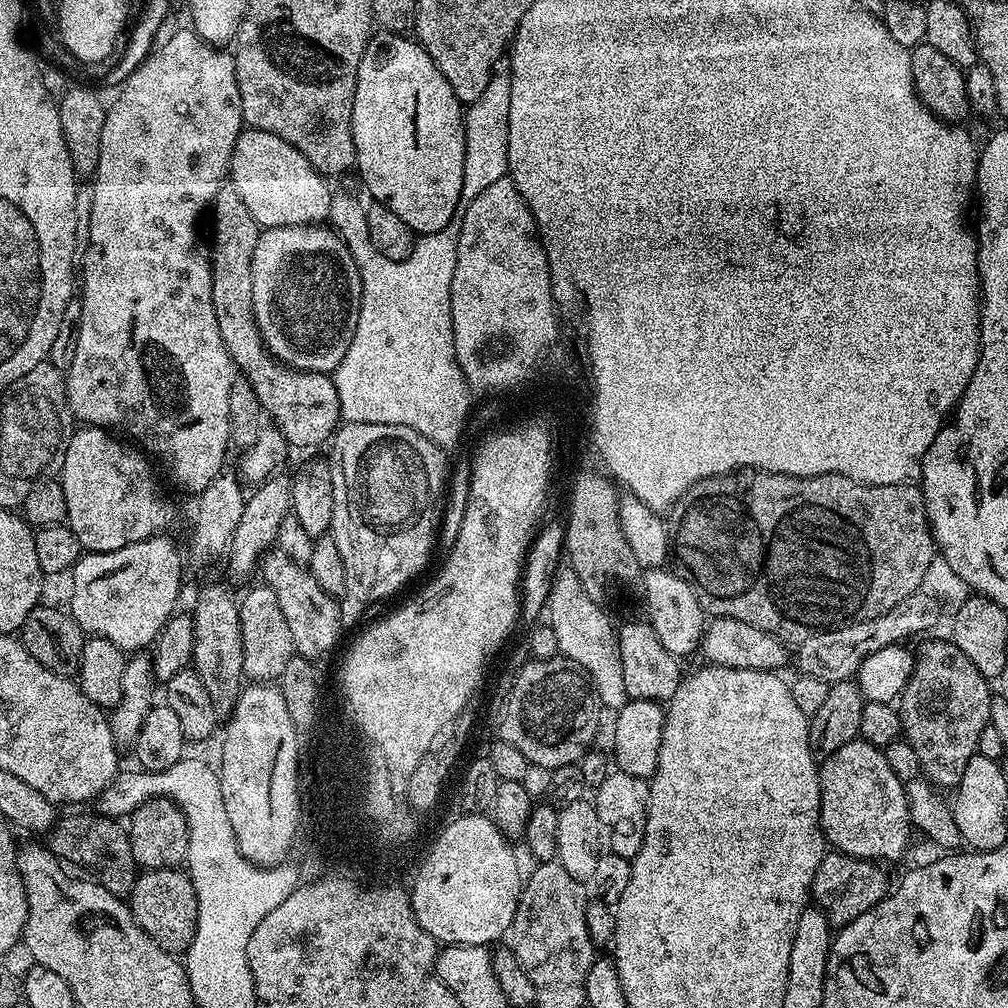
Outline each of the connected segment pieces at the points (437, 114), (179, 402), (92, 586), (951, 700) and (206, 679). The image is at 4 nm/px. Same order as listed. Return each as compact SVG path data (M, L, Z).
M385 30L373 31L372 37L368 39L366 50L362 54L362 62L358 66L358 78L354 90L354 110L352 111L352 133L354 134L354 150L356 151L355 171L360 171L360 180L368 187L371 199L375 203L386 206L406 222L413 232L420 236L429 236L440 232L447 224L457 219L458 209L461 207L460 195L462 194L462 178L464 177L464 118L460 99L450 90L450 82L438 70L438 66L430 58L430 54L415 39L399 32Z
M185 26L181 32L176 32L168 41L161 43L153 52L142 62L142 66L138 66L138 70L134 74L130 74L130 78L122 86L123 91L119 93L113 104L104 113L104 121L102 122L102 150L98 154L98 166L94 175L91 177L92 183L92 205L88 208L88 249L82 252L82 272L84 268L84 292L79 293L82 302L82 318L80 319L80 329L78 330L78 351L74 354L74 362L66 369L66 394L70 402L70 410L73 417L81 425L91 426L93 428L107 428L109 430L120 430L116 428L132 428L132 432L136 435L135 443L157 465L158 463L164 467L164 472L177 484L180 488L185 488L188 492L199 494L206 490L206 486L210 486L210 482L214 482L214 478L225 471L226 464L224 459L228 456L228 448L230 449L230 437L228 435L228 423L230 422L230 386L234 379L234 365L230 354L226 350L226 346L222 342L222 334L218 330L218 318L214 314L214 302L212 301L212 262L210 259L209 249L200 241L200 219L205 219L206 213L209 211L212 199L218 194L218 190L229 179L230 169L232 166L232 155L234 154L234 146L238 142L240 133L245 127L244 115L240 113L240 91L238 90L238 82L236 81L236 58L231 51L225 50L223 47L210 44L204 37L198 35L191 27Z
M167 535L151 536L148 540L122 546L113 552L90 552L81 555L70 570L72 576L72 605L70 611L80 629L88 636L101 636L125 654L139 648L147 649L166 622L177 611L176 599L180 596L180 556Z
M951 639L932 640L916 656L916 667L912 669L912 677L907 686L900 693L898 711L903 739L914 748L918 756L921 773L932 784L941 789L955 789L962 778L962 770L966 770L966 762L977 755L978 738L982 738L982 730L989 727L992 719L993 689L990 682L982 674L978 674L974 662L958 650L958 646Z
M208 584L200 592L200 597L196 600L196 609L190 612L192 621L194 622L194 646L192 647L192 662L191 667L198 674L198 678L202 678L202 686L206 686L206 694L210 694L210 703L214 706L214 714L218 718L227 718L232 715L234 706L238 702L240 693L246 687L246 677L244 674L244 659L242 658L242 630L240 629L240 605L237 597L232 597L232 592L224 584Z

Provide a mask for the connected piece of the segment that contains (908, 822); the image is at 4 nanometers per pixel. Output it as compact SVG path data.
M862 739L846 742L842 750L834 750L819 765L820 773L820 825L824 831L825 841L835 851L844 853L854 860L885 862L884 860L900 860L908 843L914 835L911 811L908 809L907 795L904 793L905 783L900 781L894 770L890 768L885 753Z

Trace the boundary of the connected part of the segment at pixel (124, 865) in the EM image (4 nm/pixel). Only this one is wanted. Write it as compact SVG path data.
M93 814L93 816L64 816L61 815L56 823L52 825L46 836L46 847L54 855L67 862L69 865L77 864L91 879L101 884L110 894L124 898L131 893L134 882L138 875L138 867L131 853L131 842L128 841L128 833L123 827L119 828L115 819Z

